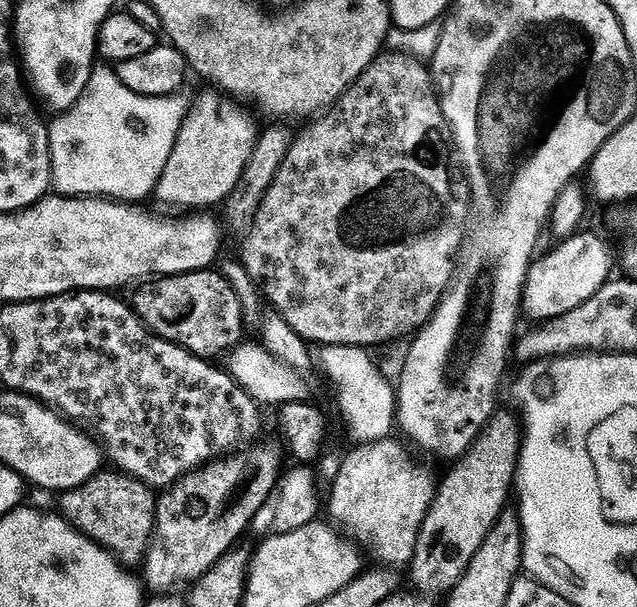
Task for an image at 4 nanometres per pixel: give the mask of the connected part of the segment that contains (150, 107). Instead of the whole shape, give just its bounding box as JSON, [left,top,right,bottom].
[49,66,188,202]

